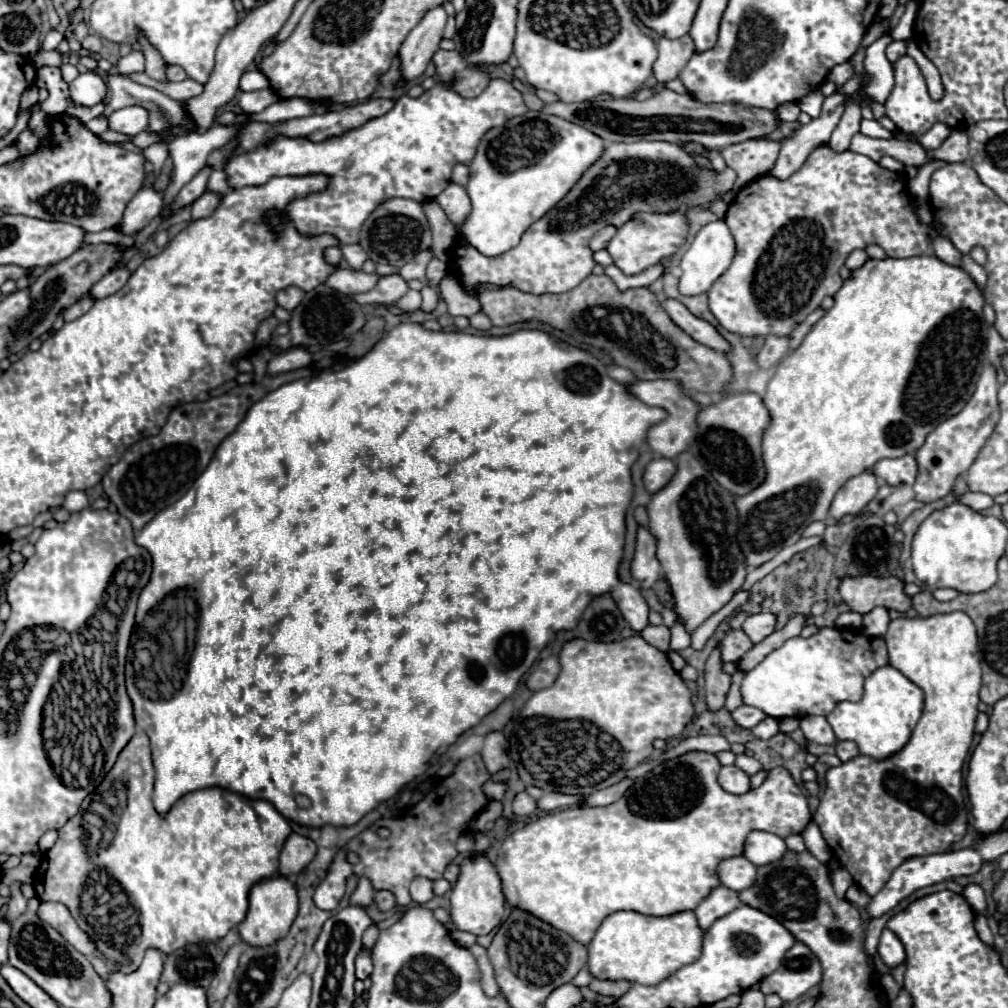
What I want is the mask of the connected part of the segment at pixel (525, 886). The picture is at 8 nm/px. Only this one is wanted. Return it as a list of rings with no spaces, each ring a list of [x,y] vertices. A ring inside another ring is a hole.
[[[690,751],[690,753],[684,753],[680,757],[674,757],[670,761],[664,761],[664,765],[658,765],[648,777],[642,777],[638,779],[626,793],[622,799],[618,799],[616,803],[608,805],[608,807],[568,807],[564,811],[554,811],[554,813],[548,813],[528,825],[524,825],[522,829],[514,831],[512,835],[508,835],[498,851],[498,859],[496,859],[496,869],[500,873],[500,879],[502,879],[502,891],[504,891],[504,897],[506,901],[516,907],[520,905],[520,909],[528,909],[528,913],[540,917],[542,921],[548,921],[552,927],[568,933],[570,937],[574,937],[576,941],[580,943],[590,943],[596,929],[600,927],[602,919],[616,913],[616,911],[636,911],[636,913],[642,913],[642,915],[654,915],[654,917],[668,917],[668,915],[676,915],[676,913],[682,913],[682,911],[694,911],[696,905],[708,897],[708,893],[720,885],[720,879],[718,879],[718,865],[720,861],[728,859],[728,857],[736,857],[736,855],[742,855],[744,851],[744,841],[746,841],[746,835],[750,831],[770,831],[778,837],[788,837],[788,835],[794,835],[794,833],[802,833],[806,829],[806,825],[810,823],[812,819],[812,813],[810,813],[810,807],[808,807],[808,799],[806,795],[800,791],[800,787],[796,785],[794,777],[790,775],[788,769],[784,767],[776,767],[770,771],[770,775],[766,777],[766,781],[756,789],[756,791],[748,791],[748,793],[742,793],[742,795],[732,795],[728,791],[724,791],[718,783],[718,771],[720,771],[720,761],[714,753],[706,753],[706,751]]]

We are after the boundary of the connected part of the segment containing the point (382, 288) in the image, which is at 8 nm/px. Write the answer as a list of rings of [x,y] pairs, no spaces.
[[[392,273],[392,275],[380,277],[378,285],[372,291],[358,295],[358,301],[362,305],[370,305],[370,303],[388,303],[390,305],[390,303],[398,301],[406,291],[408,291],[406,281],[398,273]]]

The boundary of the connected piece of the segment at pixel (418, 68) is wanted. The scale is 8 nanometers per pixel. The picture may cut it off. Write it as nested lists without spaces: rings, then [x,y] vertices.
[[[436,7],[428,11],[422,17],[422,21],[408,33],[406,41],[398,51],[400,77],[404,81],[412,81],[424,73],[426,65],[430,63],[432,55],[438,49],[446,19],[448,19],[446,11],[442,7]]]

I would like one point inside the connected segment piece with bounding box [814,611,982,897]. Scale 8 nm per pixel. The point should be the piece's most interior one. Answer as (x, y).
(874, 814)

